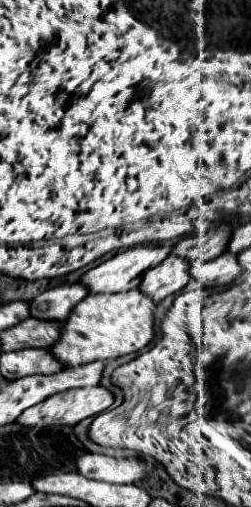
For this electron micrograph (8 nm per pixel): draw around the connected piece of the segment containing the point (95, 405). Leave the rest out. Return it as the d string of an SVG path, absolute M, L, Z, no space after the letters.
M103 386L79 388L75 392L61 392L43 400L43 404L27 408L17 424L27 428L47 428L47 426L75 426L77 422L107 410L113 404L113 394Z

